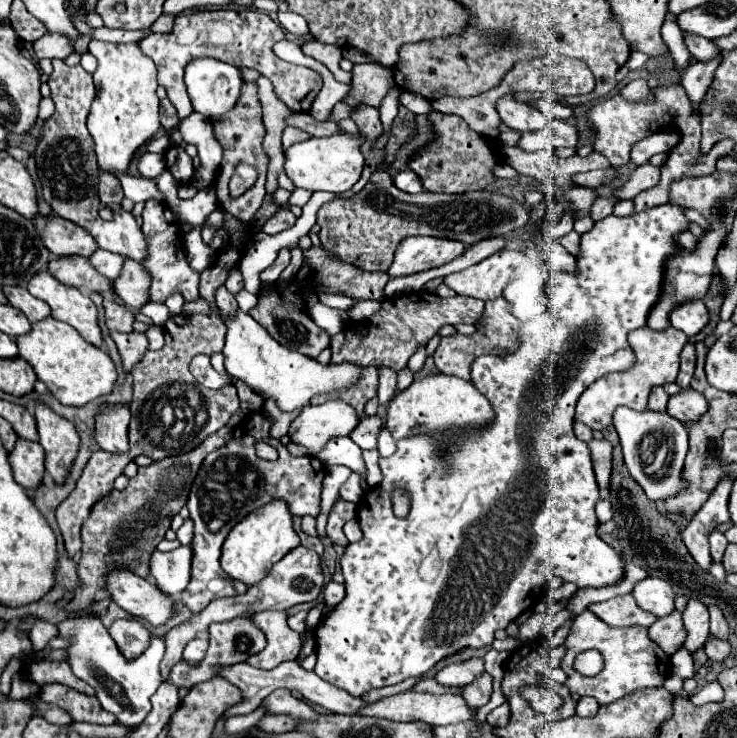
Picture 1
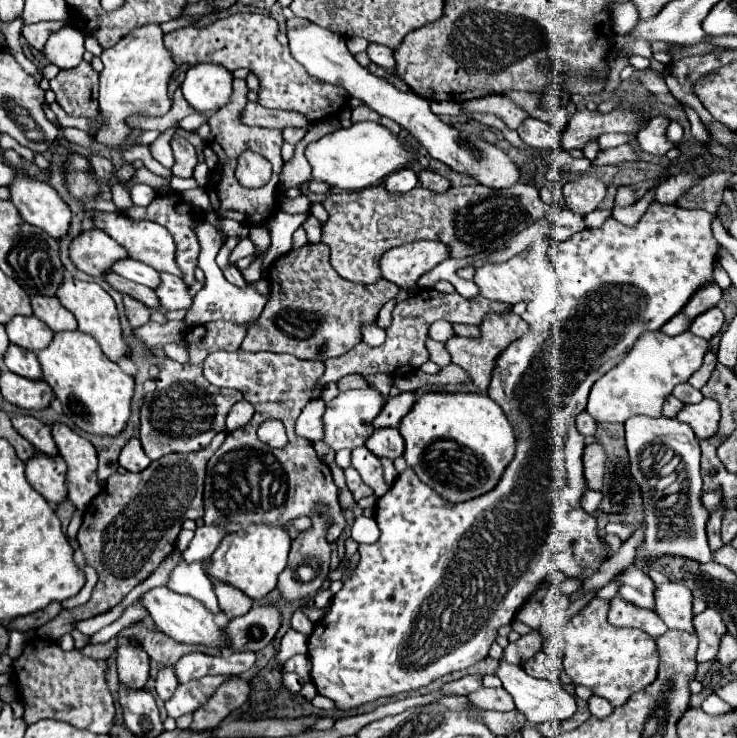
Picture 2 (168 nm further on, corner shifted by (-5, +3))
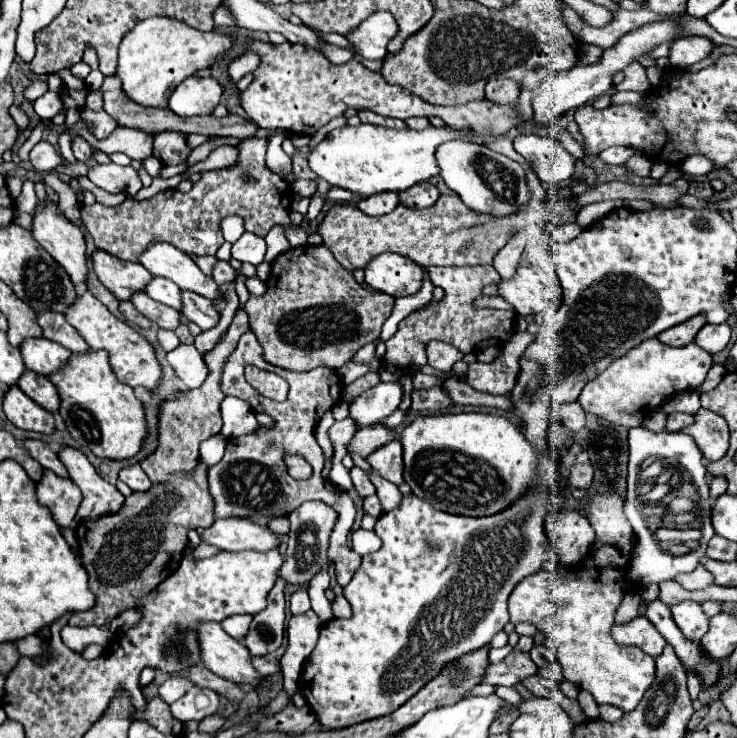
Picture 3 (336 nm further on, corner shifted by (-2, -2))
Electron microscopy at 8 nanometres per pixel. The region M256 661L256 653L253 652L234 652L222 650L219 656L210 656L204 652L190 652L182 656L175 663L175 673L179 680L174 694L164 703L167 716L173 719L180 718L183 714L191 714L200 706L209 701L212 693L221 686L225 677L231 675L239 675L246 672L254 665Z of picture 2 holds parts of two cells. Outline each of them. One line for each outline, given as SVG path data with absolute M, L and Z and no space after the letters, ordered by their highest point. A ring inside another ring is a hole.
M222 650L219 656L190 652L175 663L179 683L190 682L209 675L231 676L246 672L254 665L256 653Z
M209 675L179 683L174 694L164 703L167 716L173 719L191 714L209 701L212 693L224 682L225 676Z

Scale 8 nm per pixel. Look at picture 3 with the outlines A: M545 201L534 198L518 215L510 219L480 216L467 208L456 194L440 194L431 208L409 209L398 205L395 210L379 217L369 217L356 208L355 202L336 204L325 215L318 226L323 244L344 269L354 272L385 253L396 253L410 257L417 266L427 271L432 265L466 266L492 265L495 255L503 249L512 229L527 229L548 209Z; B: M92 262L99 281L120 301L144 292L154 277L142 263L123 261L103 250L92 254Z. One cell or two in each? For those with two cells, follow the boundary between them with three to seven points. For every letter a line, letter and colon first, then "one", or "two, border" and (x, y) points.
A: one
B: one

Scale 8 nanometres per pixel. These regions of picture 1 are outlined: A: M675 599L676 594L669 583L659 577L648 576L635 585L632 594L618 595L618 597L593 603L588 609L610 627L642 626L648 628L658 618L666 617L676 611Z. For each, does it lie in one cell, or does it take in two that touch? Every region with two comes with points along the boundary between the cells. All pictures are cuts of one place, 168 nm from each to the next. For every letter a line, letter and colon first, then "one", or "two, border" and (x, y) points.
A: two, border (632, 593), (634, 601), (639, 606), (658, 617)

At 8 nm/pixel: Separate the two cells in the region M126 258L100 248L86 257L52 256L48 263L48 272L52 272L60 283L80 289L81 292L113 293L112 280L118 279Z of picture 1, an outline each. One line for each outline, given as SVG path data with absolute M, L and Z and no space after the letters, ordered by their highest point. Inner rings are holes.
M100 248L94 251L93 255L88 256L88 259L99 274L104 275L104 277L109 278L109 280L118 279L126 260L126 258L119 254L114 254L111 253L111 251Z
M52 256L47 270L52 272L52 275L60 283L76 287L88 295L94 293L114 294L112 280L99 274L86 257L69 256L63 258Z

